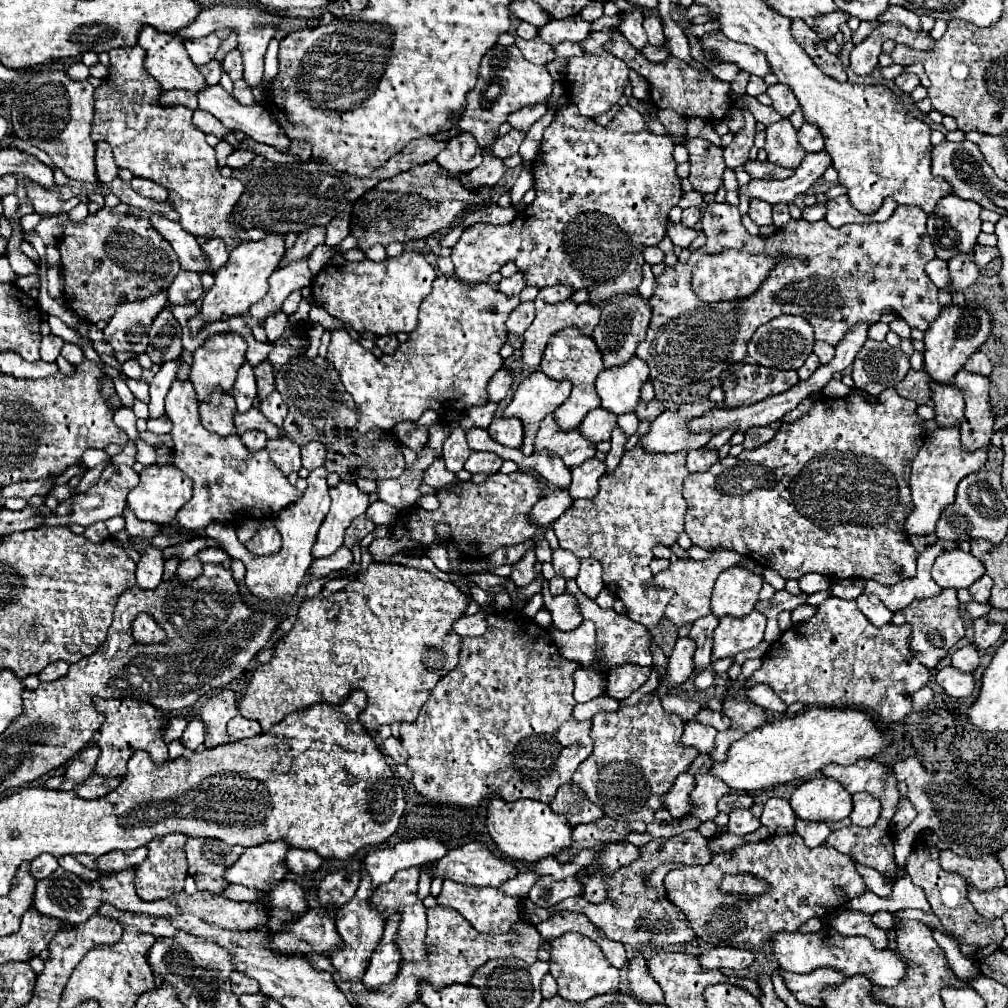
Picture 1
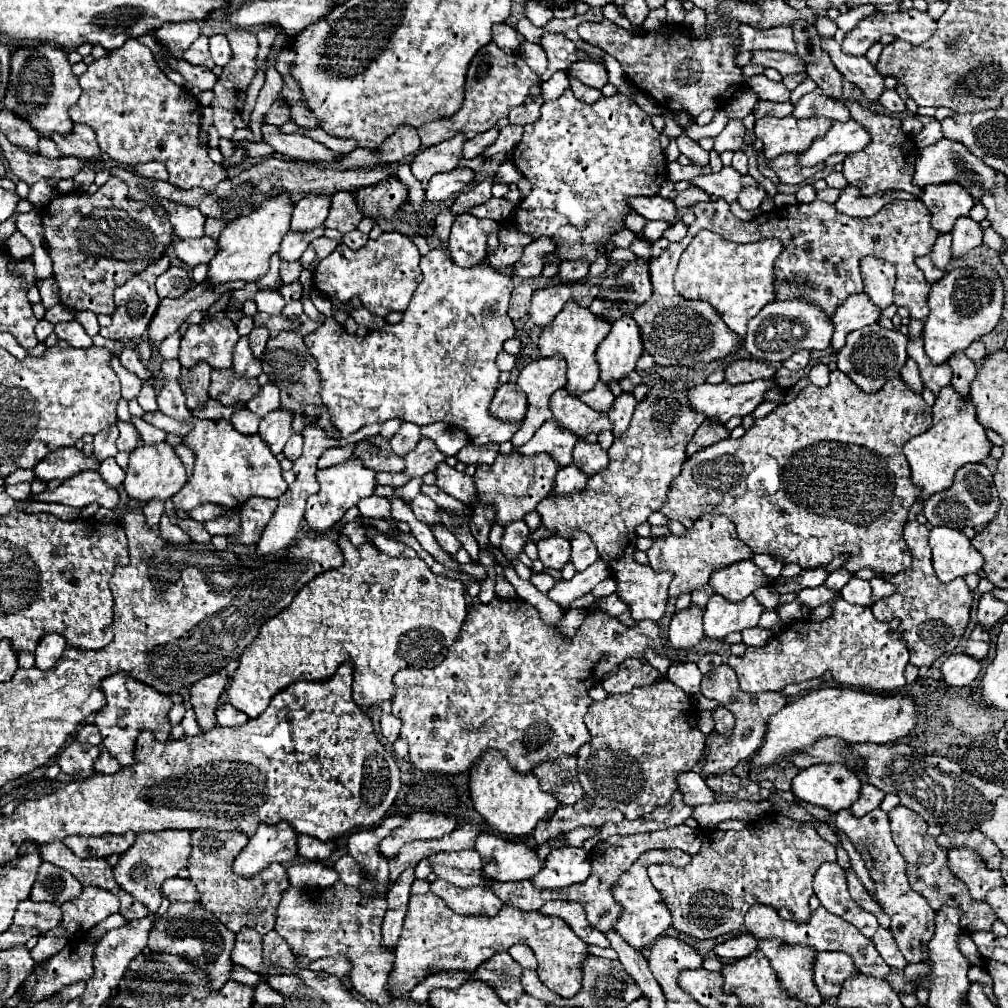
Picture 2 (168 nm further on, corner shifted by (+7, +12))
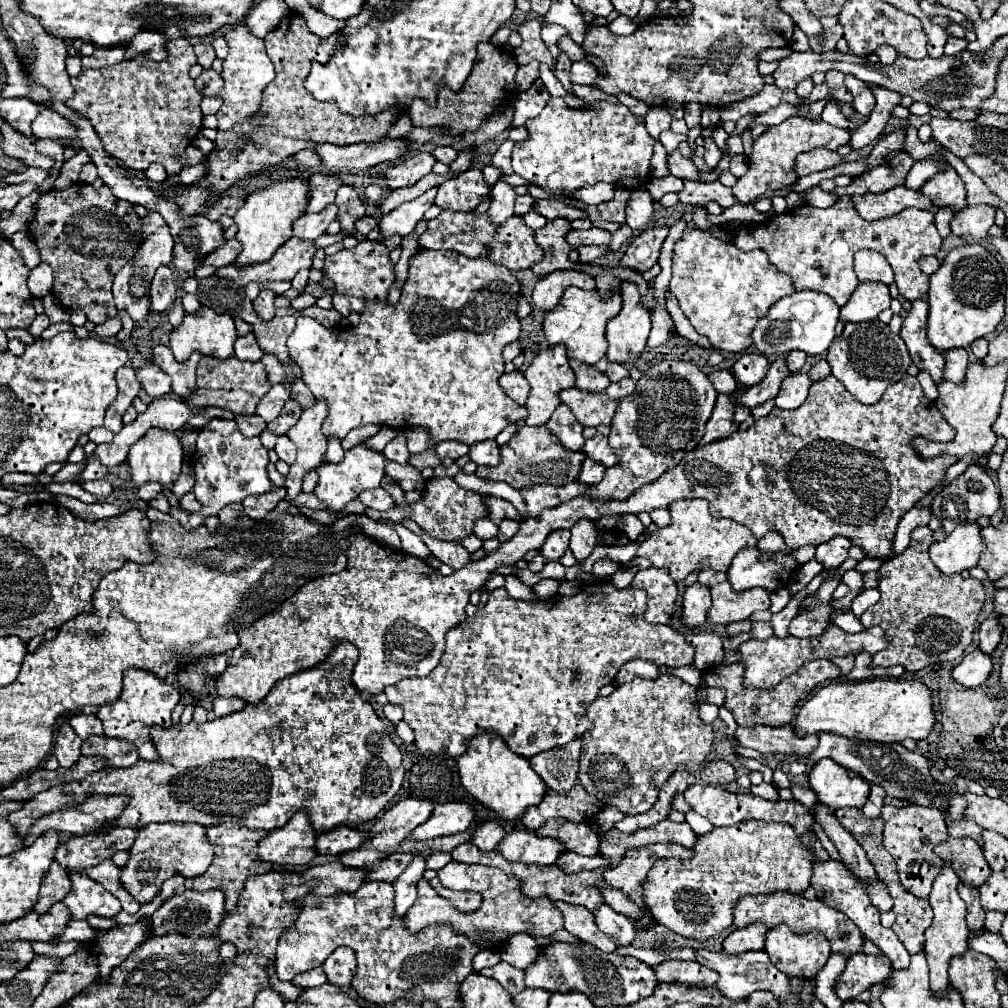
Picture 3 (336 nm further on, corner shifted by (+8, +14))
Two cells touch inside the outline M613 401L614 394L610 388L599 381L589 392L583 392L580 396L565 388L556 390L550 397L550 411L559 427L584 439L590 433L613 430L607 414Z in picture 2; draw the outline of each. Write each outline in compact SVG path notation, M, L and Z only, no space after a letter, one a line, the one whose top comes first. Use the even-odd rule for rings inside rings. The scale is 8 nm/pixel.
M599 381L594 388L589 392L583 392L579 398L594 411L607 413L613 404L614 394L606 384Z
M565 388L556 390L550 397L550 411L559 427L574 433L579 439L584 439L590 433L613 430L607 413L594 411L579 396Z

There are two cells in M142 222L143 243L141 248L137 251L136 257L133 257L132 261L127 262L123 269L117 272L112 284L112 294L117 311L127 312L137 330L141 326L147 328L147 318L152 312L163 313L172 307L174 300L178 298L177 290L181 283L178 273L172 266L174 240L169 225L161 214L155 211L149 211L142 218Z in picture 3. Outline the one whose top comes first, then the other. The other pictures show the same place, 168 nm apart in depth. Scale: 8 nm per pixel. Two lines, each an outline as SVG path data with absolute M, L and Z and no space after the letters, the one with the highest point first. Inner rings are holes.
M149 211L142 218L142 222L143 243L141 248L137 251L136 257L133 257L132 261L127 262L123 266L123 269L117 272L112 284L112 294L117 311L127 312L131 316L131 320L135 323L134 326L137 330L141 326L147 328L147 318L152 314L149 290L154 274L156 274L157 269L160 269L160 266L172 265L174 250L173 235L171 235L169 225L167 225L167 222L165 222L161 214L155 211Z
M172 265L160 266L160 269L157 269L149 290L153 313L163 313L172 307L174 300L178 298L180 283L181 279Z

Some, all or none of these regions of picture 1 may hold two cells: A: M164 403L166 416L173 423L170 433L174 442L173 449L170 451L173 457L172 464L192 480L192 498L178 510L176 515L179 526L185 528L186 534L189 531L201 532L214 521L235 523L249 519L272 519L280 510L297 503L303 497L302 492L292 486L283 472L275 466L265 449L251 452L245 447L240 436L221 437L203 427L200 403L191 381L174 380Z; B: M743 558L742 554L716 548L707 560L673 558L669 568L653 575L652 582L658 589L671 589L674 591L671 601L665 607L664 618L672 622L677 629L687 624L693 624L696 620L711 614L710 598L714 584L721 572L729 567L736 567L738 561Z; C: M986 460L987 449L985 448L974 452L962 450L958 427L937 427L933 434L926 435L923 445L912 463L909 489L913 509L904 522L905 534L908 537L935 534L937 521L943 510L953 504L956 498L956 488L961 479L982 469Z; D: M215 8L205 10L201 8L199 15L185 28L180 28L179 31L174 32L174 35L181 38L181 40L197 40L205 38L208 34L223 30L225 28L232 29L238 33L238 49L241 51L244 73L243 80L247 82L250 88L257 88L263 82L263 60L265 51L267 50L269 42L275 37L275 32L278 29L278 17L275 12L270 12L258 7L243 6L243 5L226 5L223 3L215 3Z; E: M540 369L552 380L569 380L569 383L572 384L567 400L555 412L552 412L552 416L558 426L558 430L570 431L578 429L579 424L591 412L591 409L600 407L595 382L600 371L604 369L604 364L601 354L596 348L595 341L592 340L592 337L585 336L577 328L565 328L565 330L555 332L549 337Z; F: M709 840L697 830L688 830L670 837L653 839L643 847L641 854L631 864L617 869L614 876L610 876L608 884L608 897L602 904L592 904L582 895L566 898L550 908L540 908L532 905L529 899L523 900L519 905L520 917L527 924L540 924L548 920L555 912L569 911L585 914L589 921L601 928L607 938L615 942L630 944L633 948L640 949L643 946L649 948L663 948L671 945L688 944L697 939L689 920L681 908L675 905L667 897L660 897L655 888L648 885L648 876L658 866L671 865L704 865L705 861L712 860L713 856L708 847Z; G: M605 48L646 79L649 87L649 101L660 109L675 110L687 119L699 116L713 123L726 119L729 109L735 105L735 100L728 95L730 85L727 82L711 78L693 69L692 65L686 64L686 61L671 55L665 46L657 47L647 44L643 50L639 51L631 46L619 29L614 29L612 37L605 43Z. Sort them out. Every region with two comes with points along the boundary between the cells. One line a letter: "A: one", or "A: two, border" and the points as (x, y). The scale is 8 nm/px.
A: one
B: one
C: one
D: one
E: one
F: one
G: two, border (640, 52), (648, 59), (658, 63), (671, 55)

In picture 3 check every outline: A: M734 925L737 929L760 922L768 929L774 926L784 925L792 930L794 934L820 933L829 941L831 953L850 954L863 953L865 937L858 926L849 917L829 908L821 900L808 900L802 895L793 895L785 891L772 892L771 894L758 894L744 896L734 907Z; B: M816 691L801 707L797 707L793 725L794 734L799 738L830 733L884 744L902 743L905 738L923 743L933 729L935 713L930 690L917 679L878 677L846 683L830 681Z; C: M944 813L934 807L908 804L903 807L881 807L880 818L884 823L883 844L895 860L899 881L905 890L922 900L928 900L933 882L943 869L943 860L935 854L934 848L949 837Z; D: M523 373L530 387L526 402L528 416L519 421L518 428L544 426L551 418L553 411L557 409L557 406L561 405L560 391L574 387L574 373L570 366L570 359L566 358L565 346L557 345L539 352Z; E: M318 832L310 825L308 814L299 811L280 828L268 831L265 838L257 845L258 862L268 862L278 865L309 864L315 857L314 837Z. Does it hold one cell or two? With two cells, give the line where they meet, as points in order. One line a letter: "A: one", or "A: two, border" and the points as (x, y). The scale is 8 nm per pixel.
A: one
B: one
C: one
D: one
E: one

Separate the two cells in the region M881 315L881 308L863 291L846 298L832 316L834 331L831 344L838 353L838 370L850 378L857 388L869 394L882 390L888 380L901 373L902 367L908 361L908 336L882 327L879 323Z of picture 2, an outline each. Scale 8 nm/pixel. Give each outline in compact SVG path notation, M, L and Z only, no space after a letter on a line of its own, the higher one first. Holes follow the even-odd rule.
M865 291L850 295L832 316L834 331L831 344L836 350L841 350L850 332L879 323L881 315L881 308L870 300Z
M880 323L863 326L860 330L850 332L845 345L837 350L838 370L845 374L857 388L873 394L882 390L888 380L896 378L906 361L908 361L908 336L894 329L886 329Z

